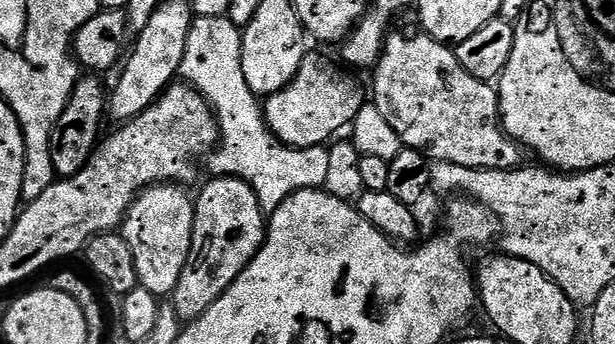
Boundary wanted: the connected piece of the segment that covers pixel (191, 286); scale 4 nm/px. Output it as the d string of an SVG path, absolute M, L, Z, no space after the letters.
M211 177L208 185L194 198L193 243L189 259L173 294L180 321L196 321L245 271L267 237L268 218L257 199L255 189L240 177Z

